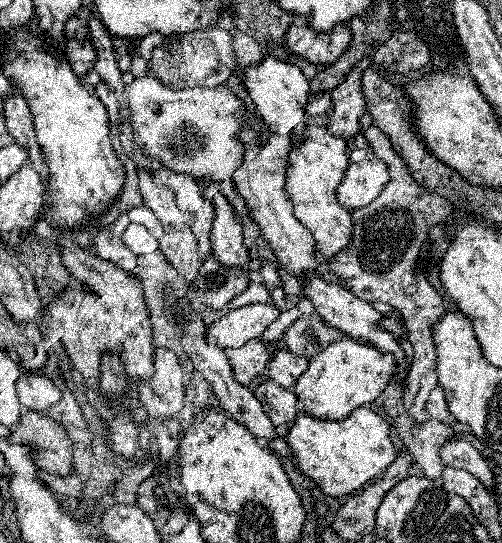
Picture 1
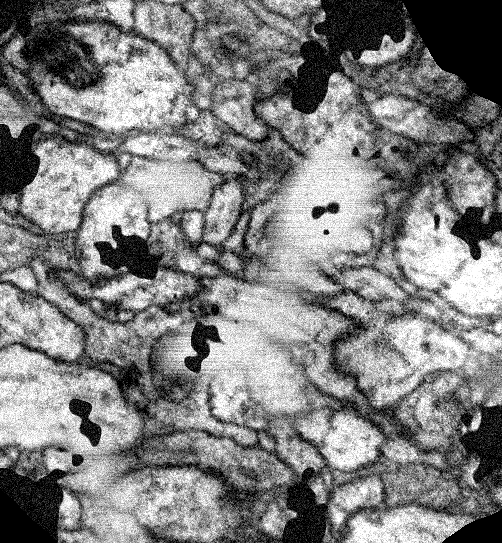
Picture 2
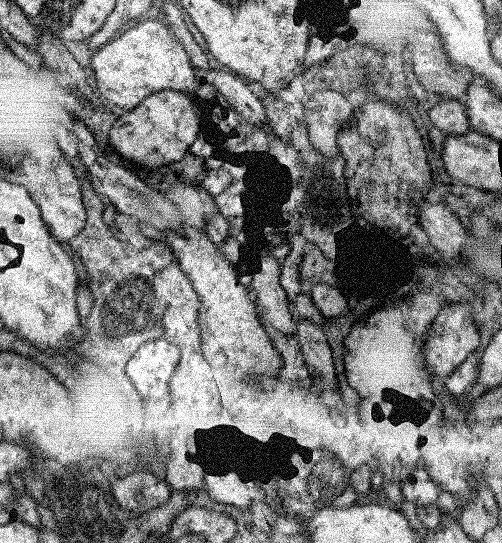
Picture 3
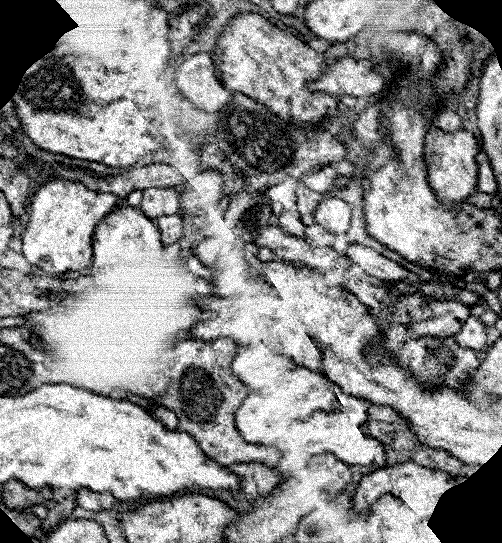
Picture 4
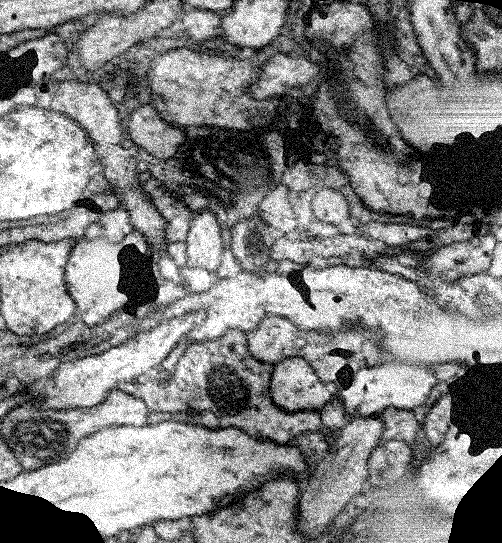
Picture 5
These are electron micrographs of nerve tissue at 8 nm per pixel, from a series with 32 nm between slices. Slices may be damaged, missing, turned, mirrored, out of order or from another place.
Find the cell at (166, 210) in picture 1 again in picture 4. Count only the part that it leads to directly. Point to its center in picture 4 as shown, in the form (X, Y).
(375, 264)

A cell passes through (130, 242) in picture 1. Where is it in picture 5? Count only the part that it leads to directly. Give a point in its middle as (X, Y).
(329, 204)

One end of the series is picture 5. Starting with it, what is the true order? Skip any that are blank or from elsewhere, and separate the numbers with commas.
5, 4, 3, 2, 1

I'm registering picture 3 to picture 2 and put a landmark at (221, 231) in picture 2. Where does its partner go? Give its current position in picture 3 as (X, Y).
(235, 205)

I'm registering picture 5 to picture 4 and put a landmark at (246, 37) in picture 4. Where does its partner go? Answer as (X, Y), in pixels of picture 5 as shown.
(180, 73)

